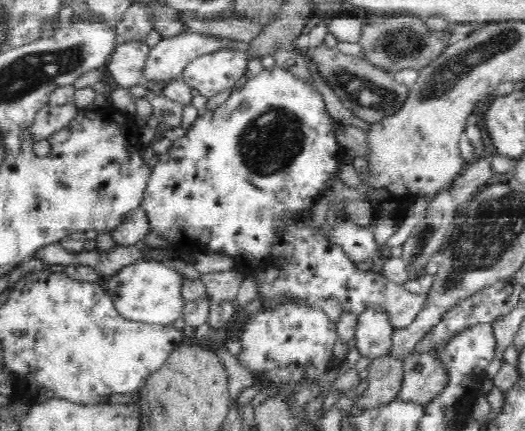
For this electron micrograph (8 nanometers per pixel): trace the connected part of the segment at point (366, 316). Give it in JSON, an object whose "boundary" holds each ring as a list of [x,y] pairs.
{"boundary":[[[383,303],[368,306],[359,313],[355,326],[355,340],[360,355],[375,359],[389,355],[395,330]]]}

